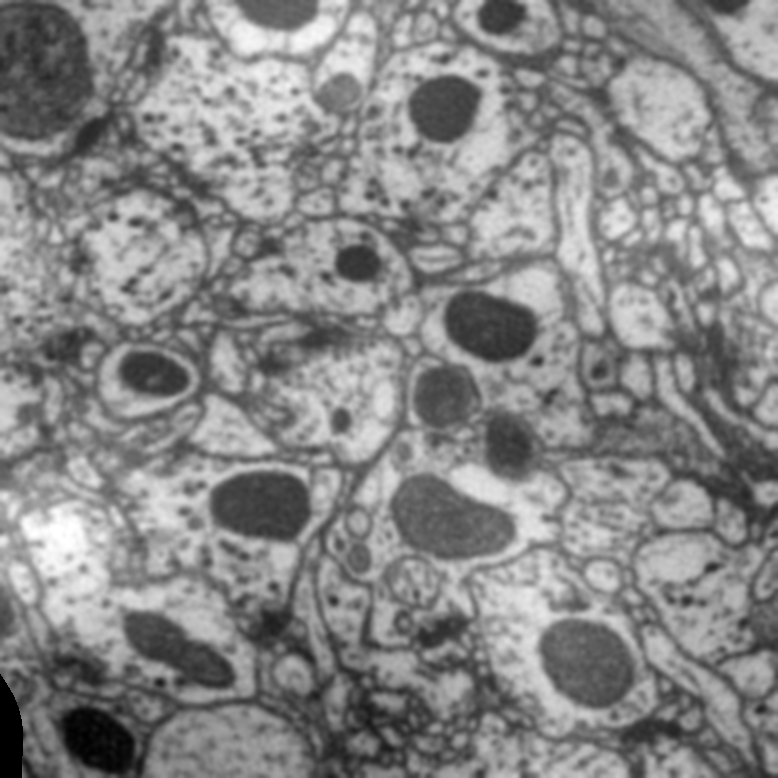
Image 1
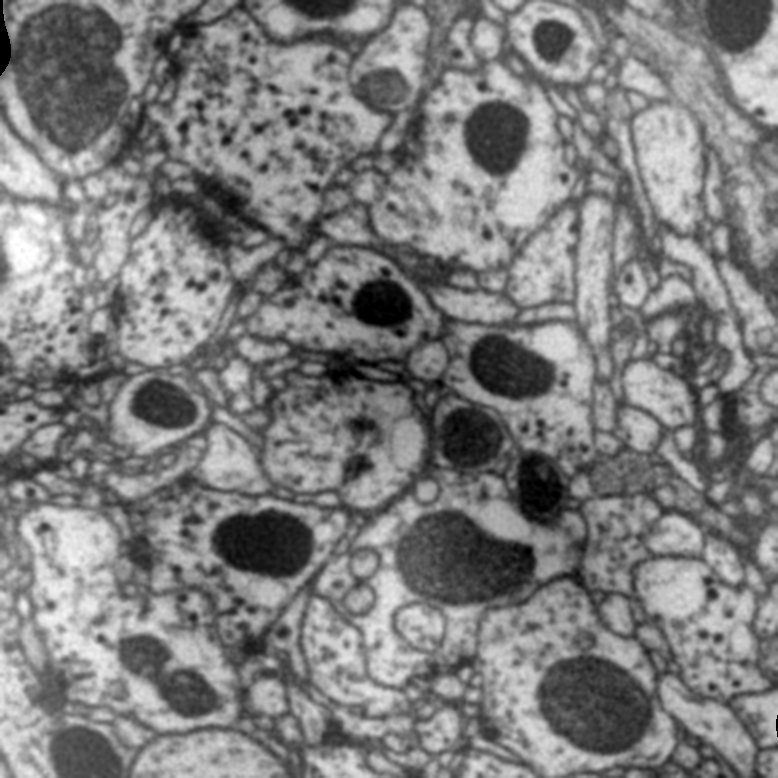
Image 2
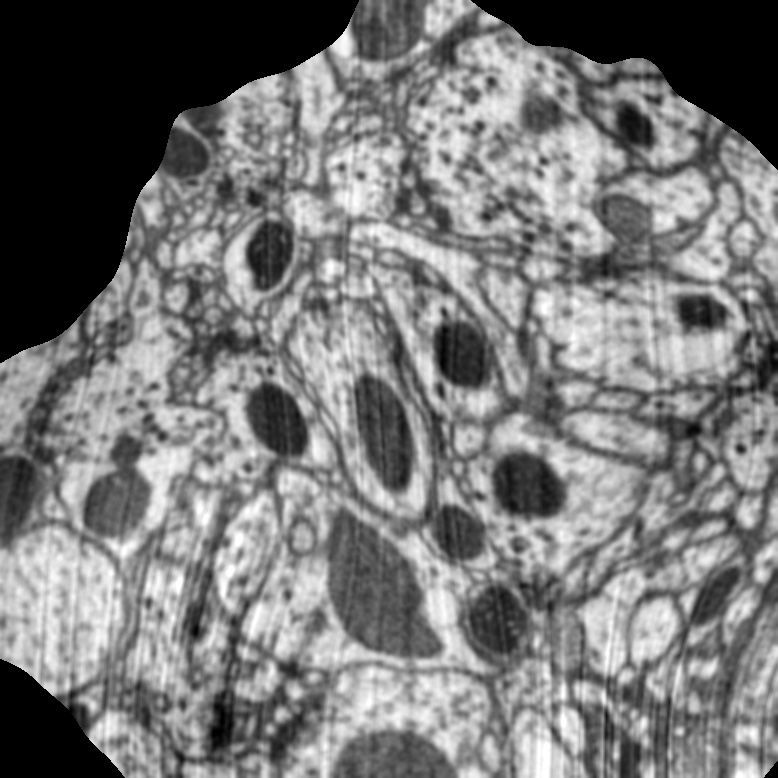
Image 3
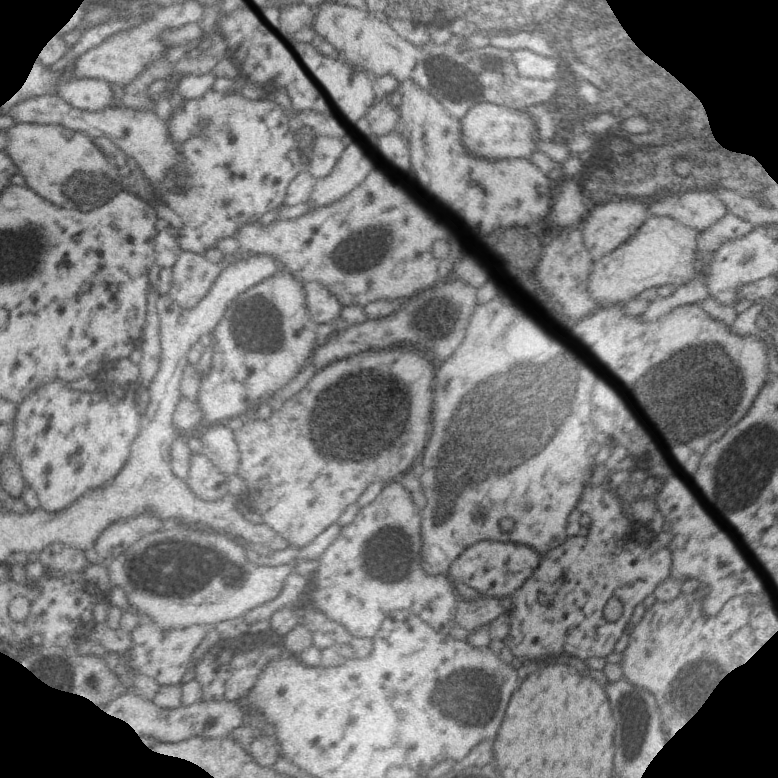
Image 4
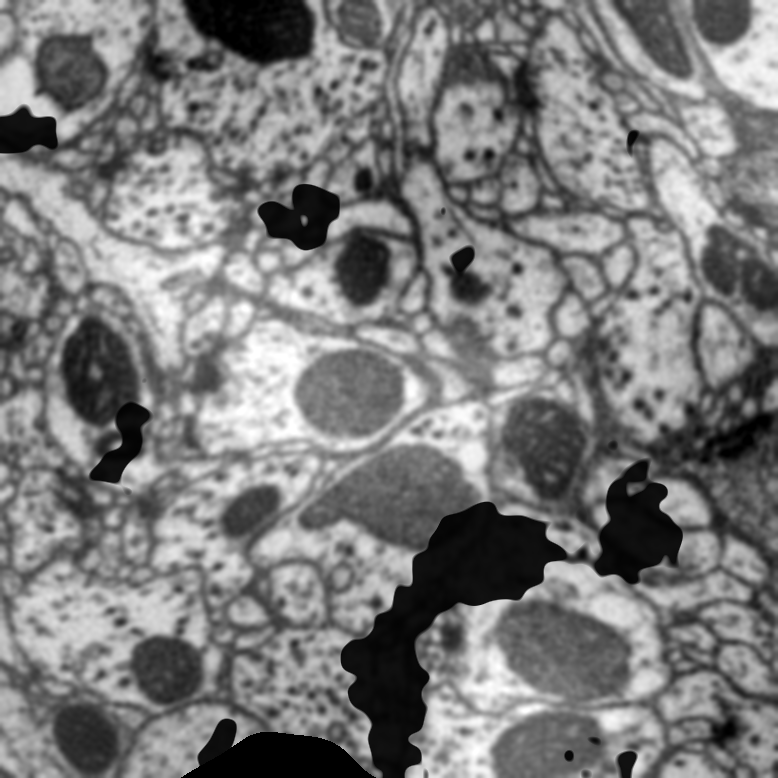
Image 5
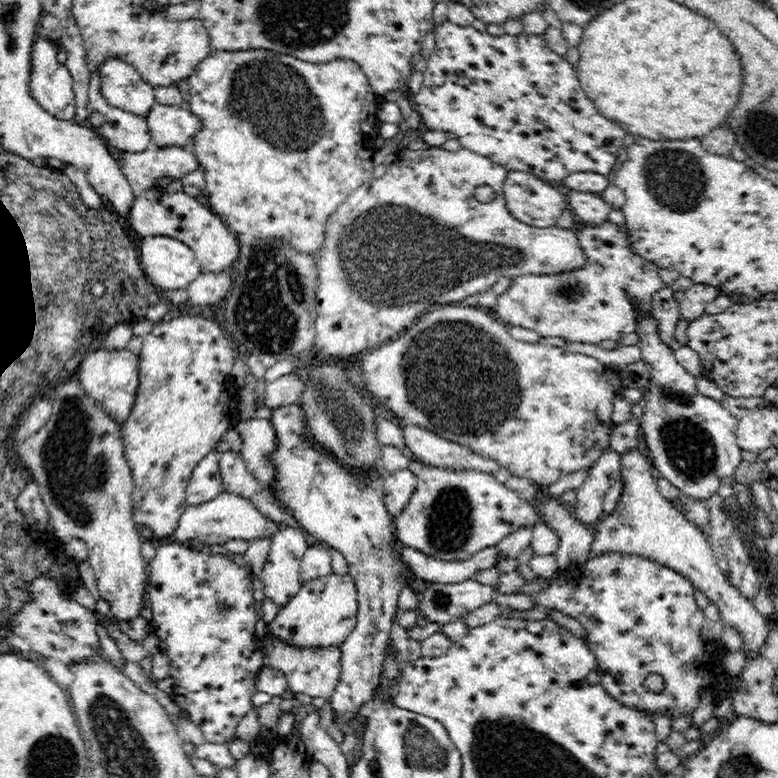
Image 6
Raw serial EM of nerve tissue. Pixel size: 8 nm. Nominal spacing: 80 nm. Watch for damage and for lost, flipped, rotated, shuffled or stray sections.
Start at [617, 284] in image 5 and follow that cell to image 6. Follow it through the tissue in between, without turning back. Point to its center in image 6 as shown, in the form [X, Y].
[203, 485]

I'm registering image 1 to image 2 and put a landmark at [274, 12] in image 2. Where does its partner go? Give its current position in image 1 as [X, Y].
[240, 22]

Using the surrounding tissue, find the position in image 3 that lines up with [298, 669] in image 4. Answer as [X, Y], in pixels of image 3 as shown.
[174, 351]

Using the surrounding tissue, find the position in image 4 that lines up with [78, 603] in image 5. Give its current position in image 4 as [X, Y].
[342, 702]

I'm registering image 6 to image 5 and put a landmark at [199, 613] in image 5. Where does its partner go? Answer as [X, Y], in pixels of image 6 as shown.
[632, 220]

